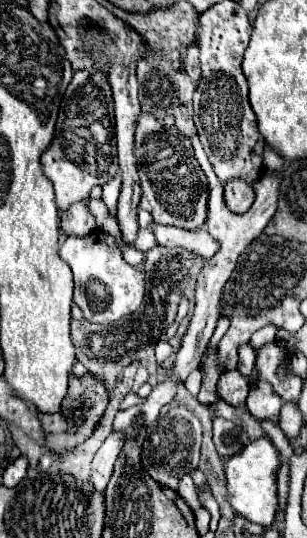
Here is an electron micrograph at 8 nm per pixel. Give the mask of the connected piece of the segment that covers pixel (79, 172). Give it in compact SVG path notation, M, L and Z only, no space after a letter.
M88 70L76 72L62 98L60 112L64 112L64 120L56 128L52 146L40 160L44 176L54 184L58 210L68 210L72 204L88 200L94 186L108 184L120 172L114 134L114 102L106 74L98 70L94 74Z

